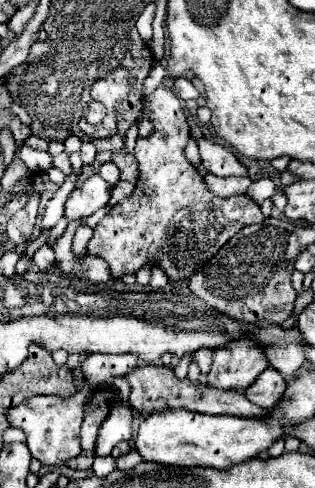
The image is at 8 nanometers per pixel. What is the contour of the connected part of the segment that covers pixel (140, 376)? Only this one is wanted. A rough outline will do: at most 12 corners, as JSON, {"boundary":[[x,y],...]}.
{"boundary":[[172,367],[126,375],[138,413],[188,409],[206,415],[268,417],[244,391],[176,379]]}

